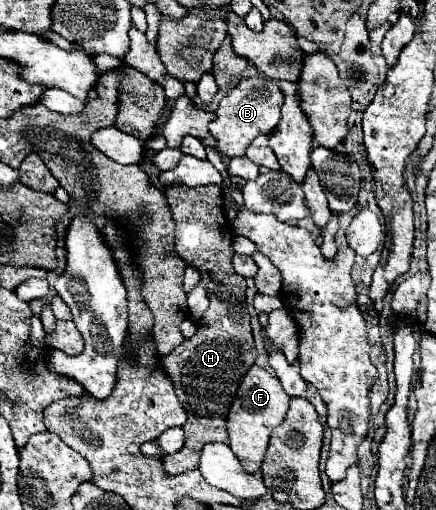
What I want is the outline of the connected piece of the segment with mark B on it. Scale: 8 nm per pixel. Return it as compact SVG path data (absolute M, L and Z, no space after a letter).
M246 77L232 87L224 99L218 105L218 117L210 123L210 133L218 137L218 145L222 145L222 151L228 157L238 157L246 153L246 147L250 141L258 135L268 135L272 133L274 125L278 123L280 117L280 105L284 101L284 95L274 79L266 77Z

